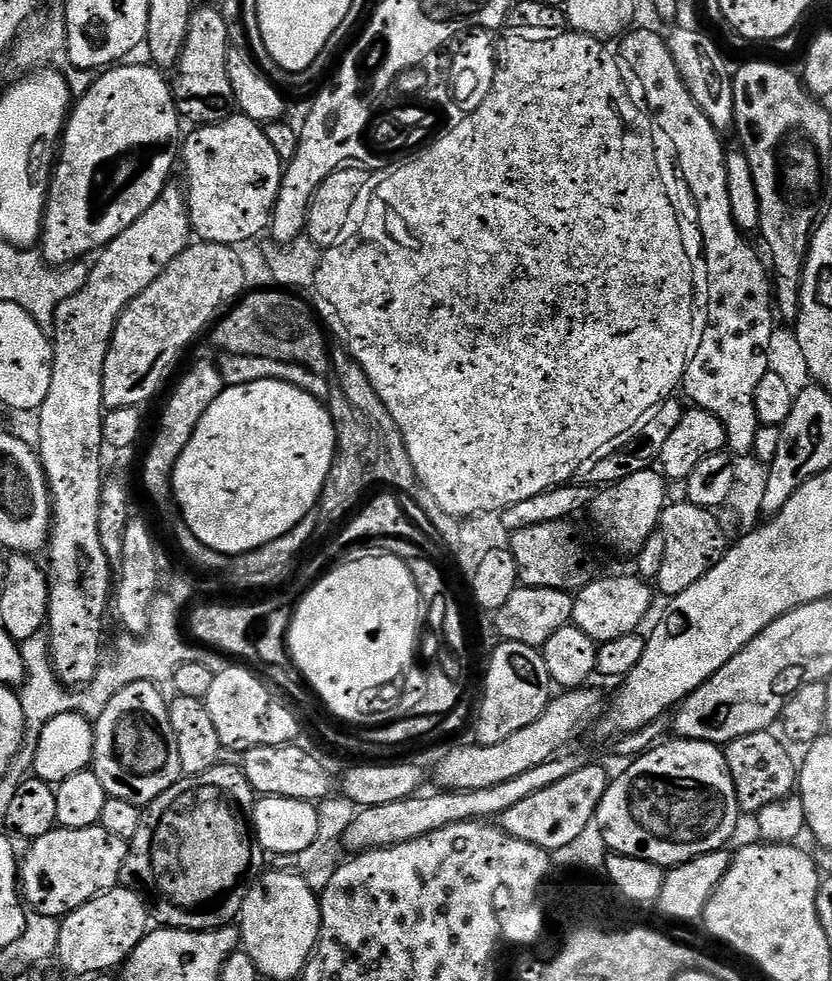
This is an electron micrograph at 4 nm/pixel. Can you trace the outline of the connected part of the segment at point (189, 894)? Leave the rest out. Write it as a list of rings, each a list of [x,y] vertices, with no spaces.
[[[217,764],[215,768],[206,770],[197,776],[184,776],[177,784],[170,786],[170,790],[158,794],[158,798],[154,798],[154,802],[147,804],[141,811],[138,834],[134,834],[134,838],[128,845],[128,857],[120,871],[120,884],[126,888],[134,888],[141,893],[147,901],[149,917],[157,925],[165,928],[189,928],[191,932],[207,932],[210,928],[223,928],[231,925],[239,917],[242,902],[246,898],[248,889],[252,887],[252,881],[257,879],[258,873],[261,871],[260,856],[262,857],[262,849],[256,843],[251,822],[252,810],[256,806],[257,799],[257,793],[253,792],[250,782],[244,777],[243,771],[234,765]]]

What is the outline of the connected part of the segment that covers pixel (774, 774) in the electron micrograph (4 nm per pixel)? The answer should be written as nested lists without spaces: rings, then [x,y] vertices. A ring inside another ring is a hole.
[[[771,731],[746,734],[737,740],[731,740],[724,748],[724,757],[734,782],[741,813],[755,814],[762,811],[770,802],[784,800],[793,795],[798,788],[798,764],[787,752],[785,741],[779,735],[772,736]]]

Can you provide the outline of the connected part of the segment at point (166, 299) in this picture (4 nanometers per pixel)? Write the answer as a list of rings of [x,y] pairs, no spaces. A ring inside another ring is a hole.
[[[193,242],[126,306],[108,344],[102,374],[105,409],[144,406],[163,386],[184,347],[217,319],[221,309],[231,305],[245,291],[244,264],[236,252],[239,251],[227,244]]]

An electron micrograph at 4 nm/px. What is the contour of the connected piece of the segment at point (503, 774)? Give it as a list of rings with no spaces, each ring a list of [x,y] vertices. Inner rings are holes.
[[[592,686],[561,691],[549,702],[546,710],[542,710],[540,716],[534,718],[530,726],[522,726],[518,734],[510,734],[510,738],[502,738],[502,742],[493,744],[469,742],[465,748],[456,748],[453,752],[446,753],[436,768],[436,780],[440,783],[437,785],[449,792],[465,792],[486,790],[486,786],[510,782],[510,778],[526,774],[526,770],[531,770],[533,766],[542,766],[542,762],[563,753],[567,749],[564,747],[579,734],[580,727],[590,723],[592,719],[595,721],[601,712],[600,696]]]

